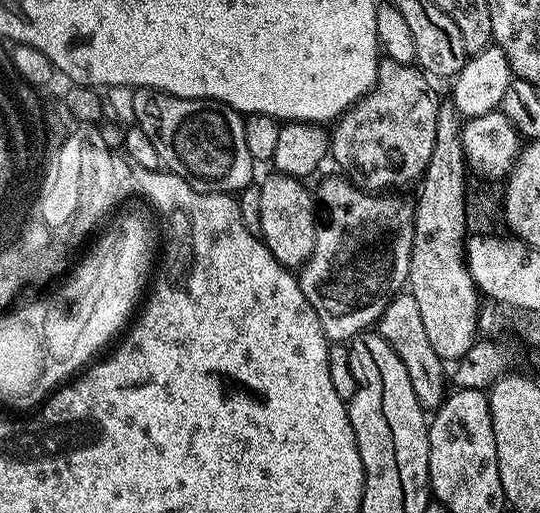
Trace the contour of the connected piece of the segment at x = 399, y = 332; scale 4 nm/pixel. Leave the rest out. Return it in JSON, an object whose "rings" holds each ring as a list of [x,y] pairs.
{"rings":[[[400,292],[387,306],[378,320],[379,335],[390,344],[393,352],[401,356],[401,364],[409,372],[409,384],[413,384],[413,396],[417,396],[419,407],[425,412],[435,412],[443,406],[448,397],[447,374],[443,371],[444,359],[433,352],[433,344],[429,336],[425,336],[425,324],[421,320],[421,308],[417,308],[417,300],[410,292]]]}

